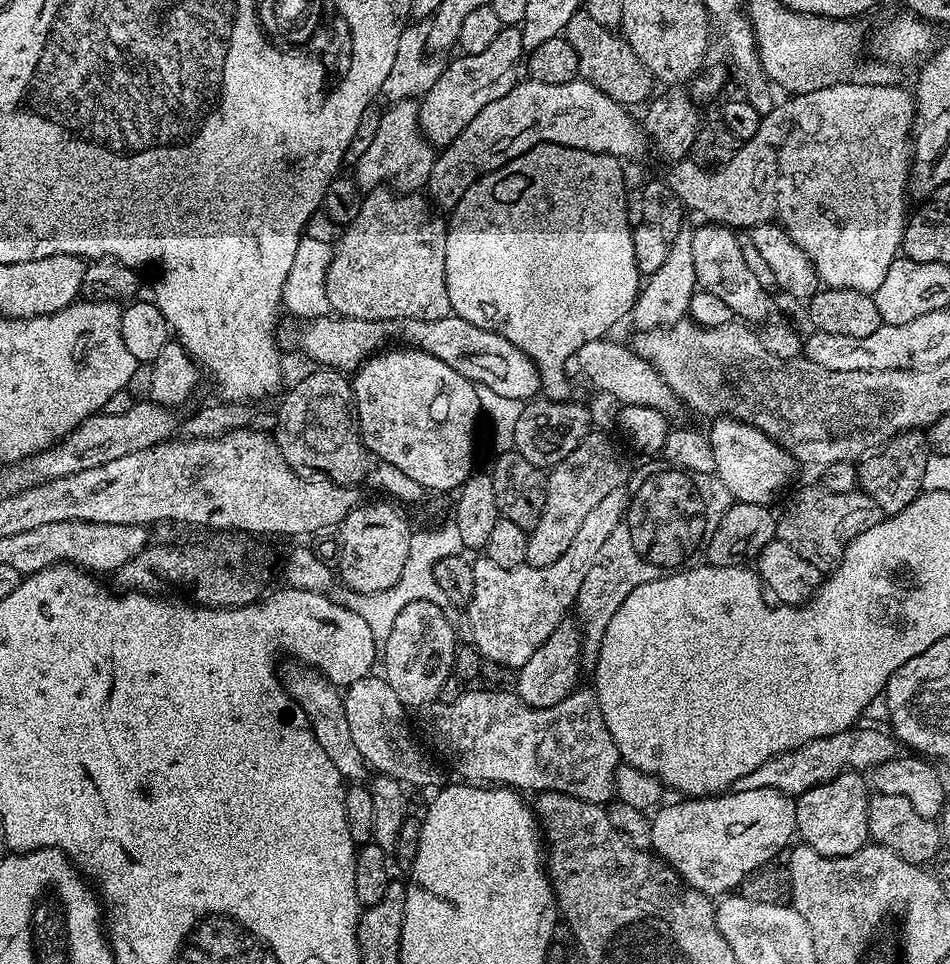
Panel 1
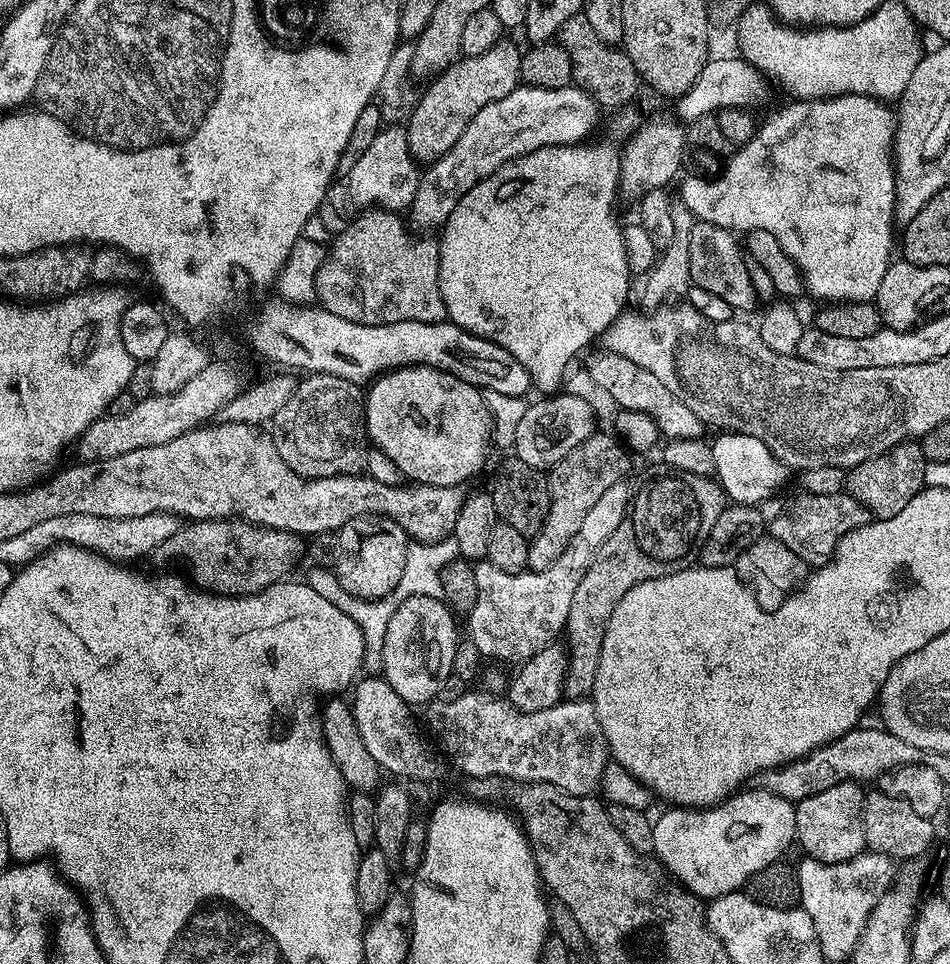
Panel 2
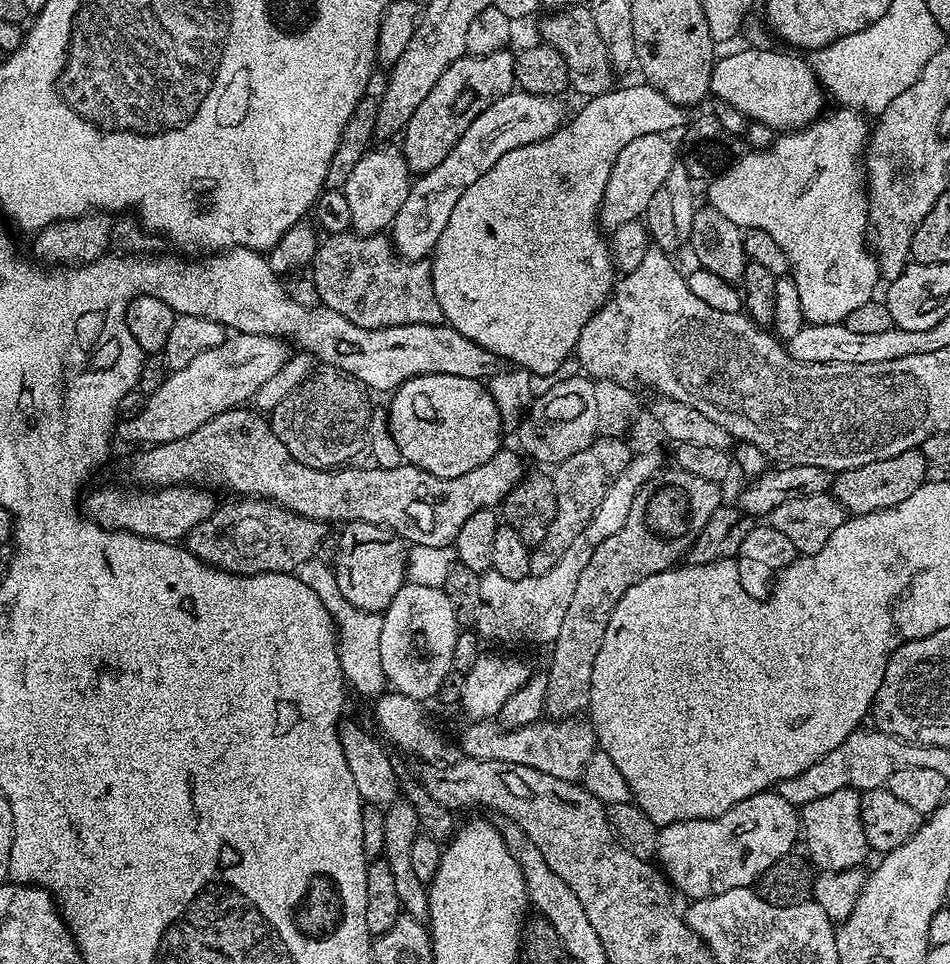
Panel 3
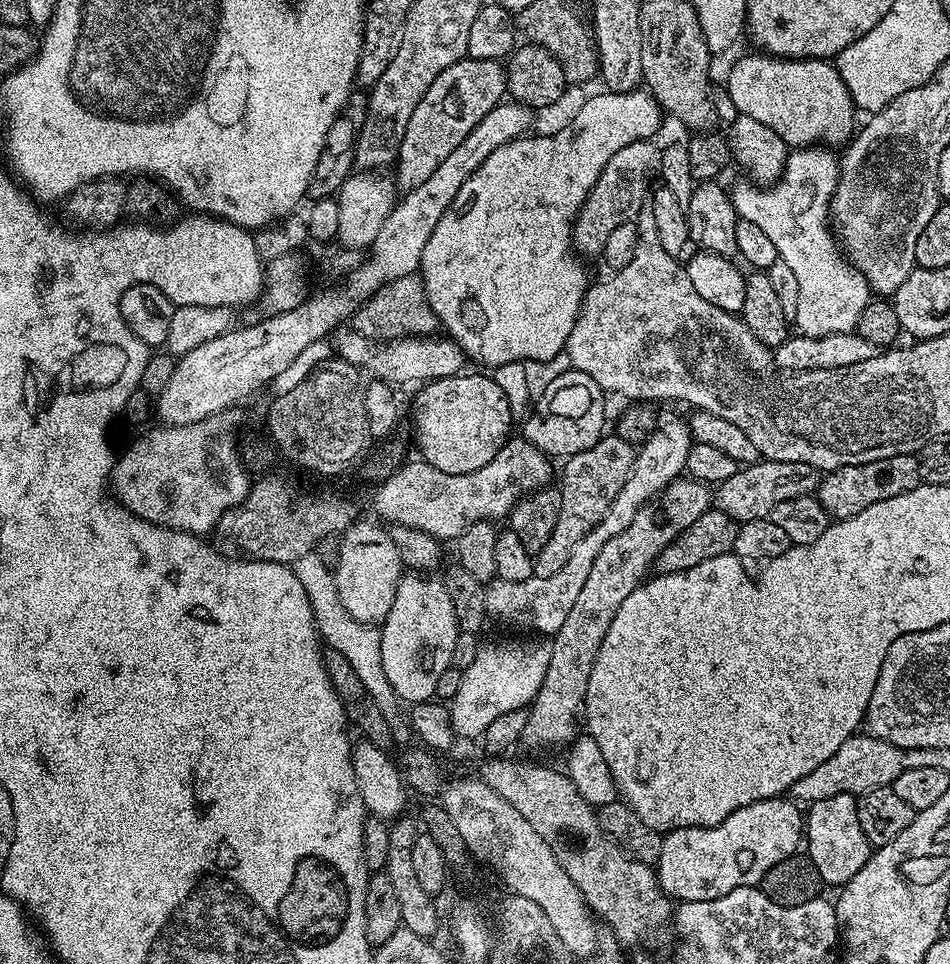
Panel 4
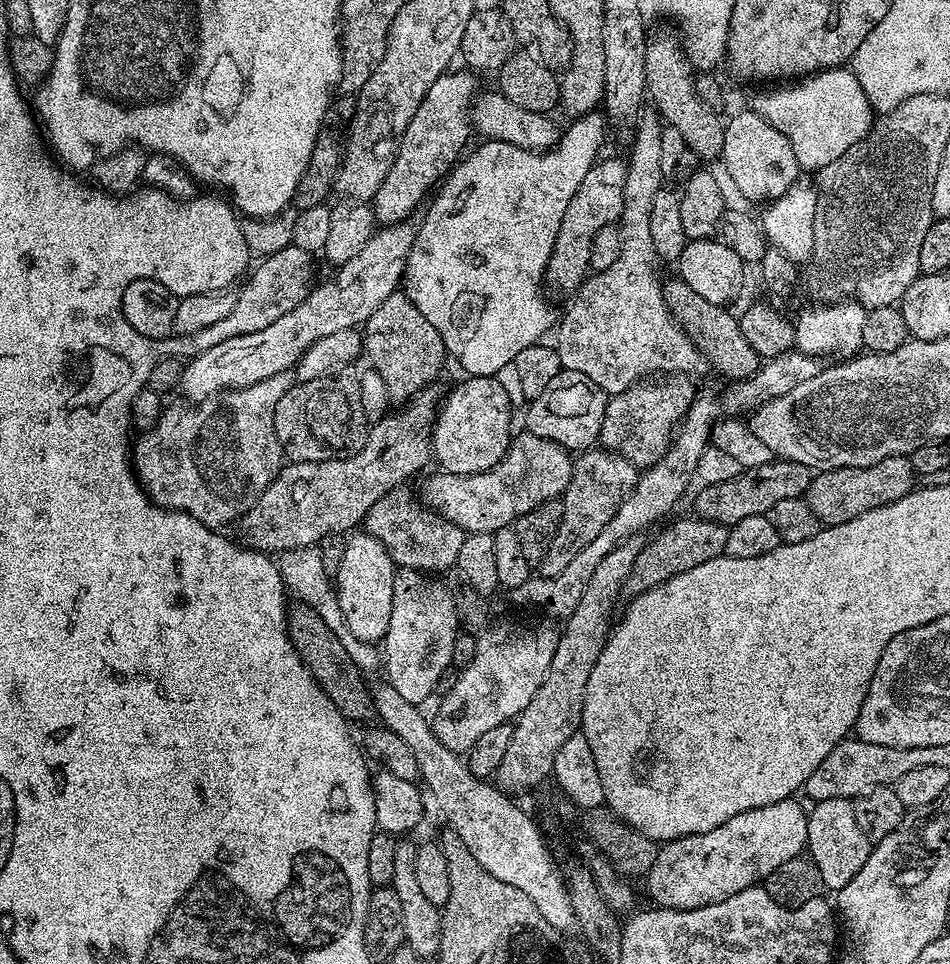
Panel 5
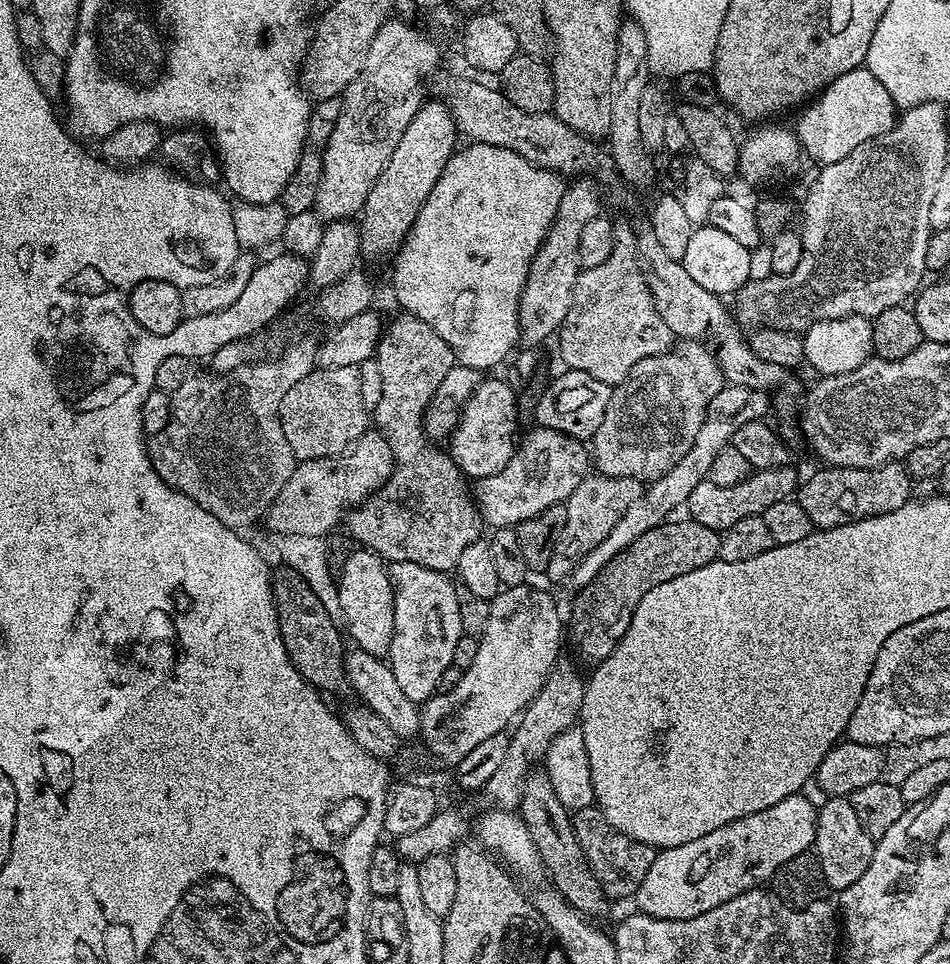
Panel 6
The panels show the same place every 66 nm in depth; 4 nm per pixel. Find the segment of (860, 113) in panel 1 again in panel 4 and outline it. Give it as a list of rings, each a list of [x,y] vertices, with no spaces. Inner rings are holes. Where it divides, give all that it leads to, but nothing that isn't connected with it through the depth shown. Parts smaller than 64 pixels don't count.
[[[824,146],[797,147],[789,151],[785,162],[784,172],[776,183],[761,186],[753,182],[736,184],[730,188],[730,197],[737,217],[746,222],[754,222],[754,226],[770,237],[774,242],[774,250],[778,250],[779,260],[790,266],[791,272],[798,278],[798,310],[794,321],[794,328],[801,336],[822,338],[830,334],[856,331],[856,323],[862,310],[873,299],[872,287],[866,278],[858,271],[847,255],[842,251],[831,227],[830,209],[832,195],[840,177],[840,162],[837,153]]]

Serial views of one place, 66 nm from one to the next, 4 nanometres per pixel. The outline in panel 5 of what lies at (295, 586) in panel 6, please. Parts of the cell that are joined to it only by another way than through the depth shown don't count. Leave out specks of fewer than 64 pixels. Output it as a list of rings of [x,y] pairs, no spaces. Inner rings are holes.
[[[299,602],[291,605],[288,612],[288,634],[300,660],[310,670],[316,683],[322,686],[323,692],[334,703],[344,720],[355,724],[355,722],[375,719],[376,708],[373,706],[371,691],[364,682],[365,677],[358,671],[357,666],[349,658],[346,648],[322,622],[316,611]]]

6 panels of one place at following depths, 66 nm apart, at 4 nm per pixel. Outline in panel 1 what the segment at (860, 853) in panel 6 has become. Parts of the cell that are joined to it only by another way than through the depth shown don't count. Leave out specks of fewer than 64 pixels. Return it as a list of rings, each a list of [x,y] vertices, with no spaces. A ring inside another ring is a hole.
[[[843,772],[795,797],[796,831],[807,847],[823,856],[849,856],[869,843],[868,798],[870,784],[861,773]]]

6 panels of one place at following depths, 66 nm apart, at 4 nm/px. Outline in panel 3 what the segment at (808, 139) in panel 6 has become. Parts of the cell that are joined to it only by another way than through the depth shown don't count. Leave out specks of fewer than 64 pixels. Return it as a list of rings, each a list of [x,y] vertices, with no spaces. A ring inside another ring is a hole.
[[[746,48],[721,58],[713,63],[709,91],[721,103],[740,110],[749,121],[764,124],[776,132],[795,131],[819,119],[823,113],[824,90],[805,59],[762,48]]]

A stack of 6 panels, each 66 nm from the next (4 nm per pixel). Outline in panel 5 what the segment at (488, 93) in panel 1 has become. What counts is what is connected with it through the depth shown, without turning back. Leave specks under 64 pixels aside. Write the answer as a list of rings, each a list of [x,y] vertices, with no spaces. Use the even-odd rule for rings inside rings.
[[[468,70],[456,71],[445,72],[436,79],[434,86],[430,86],[430,90],[426,90],[422,106],[418,106],[414,118],[410,118],[410,126],[406,126],[406,134],[402,134],[394,166],[390,166],[390,174],[382,178],[382,186],[378,186],[370,201],[372,213],[381,225],[407,221],[424,195],[426,198],[441,183],[469,147],[468,135],[474,132],[471,115],[478,96],[477,77]]]

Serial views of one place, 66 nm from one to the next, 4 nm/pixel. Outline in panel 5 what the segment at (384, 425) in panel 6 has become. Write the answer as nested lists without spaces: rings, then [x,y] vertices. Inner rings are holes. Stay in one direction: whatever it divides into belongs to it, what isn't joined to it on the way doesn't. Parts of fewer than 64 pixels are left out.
[[[400,290],[390,294],[390,298],[386,298],[386,302],[382,302],[362,325],[362,352],[372,363],[369,364],[371,371],[379,374],[389,401],[396,406],[403,405],[433,383],[446,361],[438,330],[426,322],[418,306],[414,306],[414,302]],[[401,486],[386,494],[364,516],[363,531],[369,532],[390,554],[392,563],[400,568],[409,568],[425,574],[440,574],[455,569],[458,550],[462,550],[464,533],[457,524],[444,520],[435,512],[424,507],[415,495]]]

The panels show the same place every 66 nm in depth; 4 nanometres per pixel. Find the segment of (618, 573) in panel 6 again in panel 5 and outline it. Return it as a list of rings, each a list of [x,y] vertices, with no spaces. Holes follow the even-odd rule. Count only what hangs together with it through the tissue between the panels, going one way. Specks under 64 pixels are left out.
[[[676,520],[665,526],[651,541],[645,543],[644,549],[634,562],[634,570],[630,570],[624,582],[623,591],[629,592],[629,597],[635,598],[646,590],[674,578],[678,574],[686,574],[686,570],[694,570],[694,566],[702,566],[702,562],[710,562],[714,558],[725,555],[726,538],[729,525],[719,524],[713,520]]]

